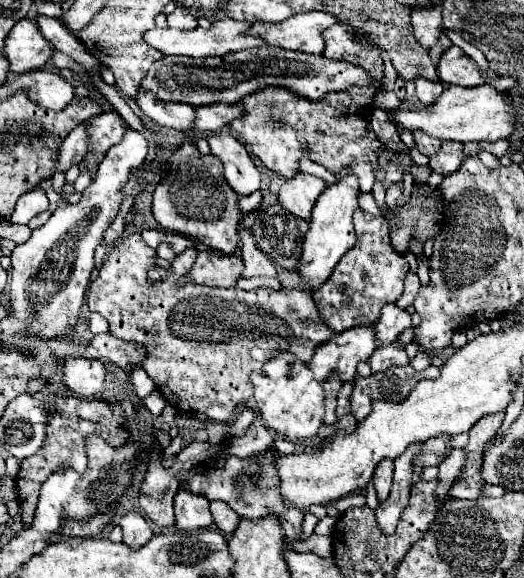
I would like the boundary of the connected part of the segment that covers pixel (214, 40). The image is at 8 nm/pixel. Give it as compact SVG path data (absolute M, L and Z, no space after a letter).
M220 19L212 25L212 29L192 29L192 31L178 31L178 29L152 29L148 31L144 37L148 41L148 45L152 45L154 49L162 51L164 55L186 55L186 57L214 57L214 55L226 55L226 53L234 53L234 51L242 51L242 49L250 49L250 47L262 47L266 45L266 41L262 41L262 37L254 37L248 35L248 29L252 27L250 21L234 21L234 19Z

